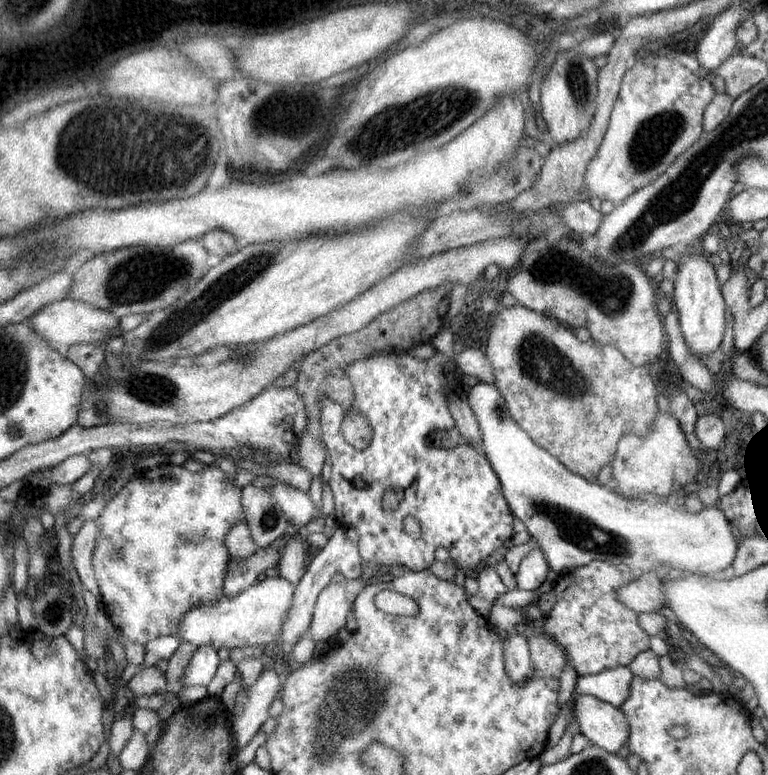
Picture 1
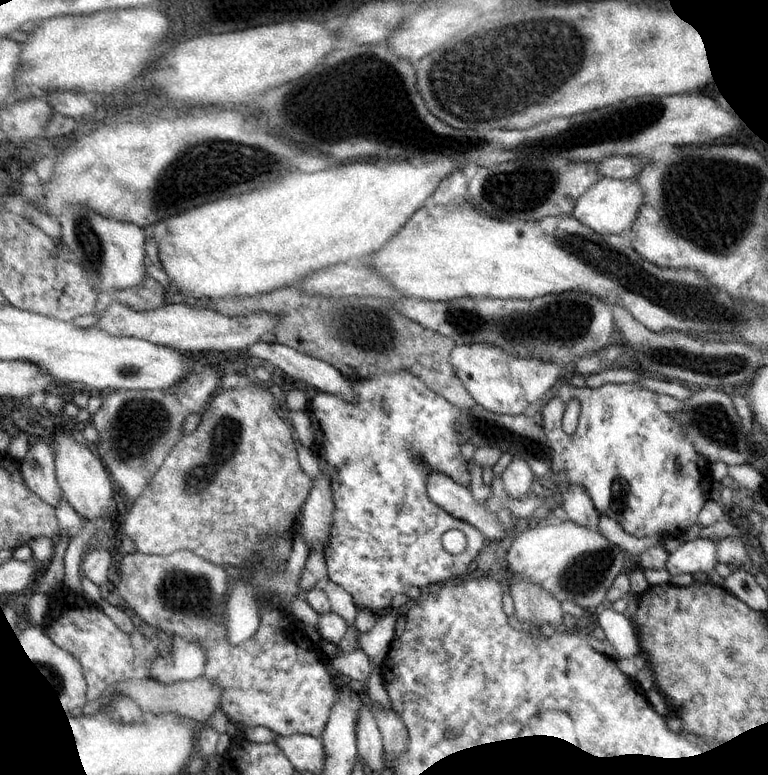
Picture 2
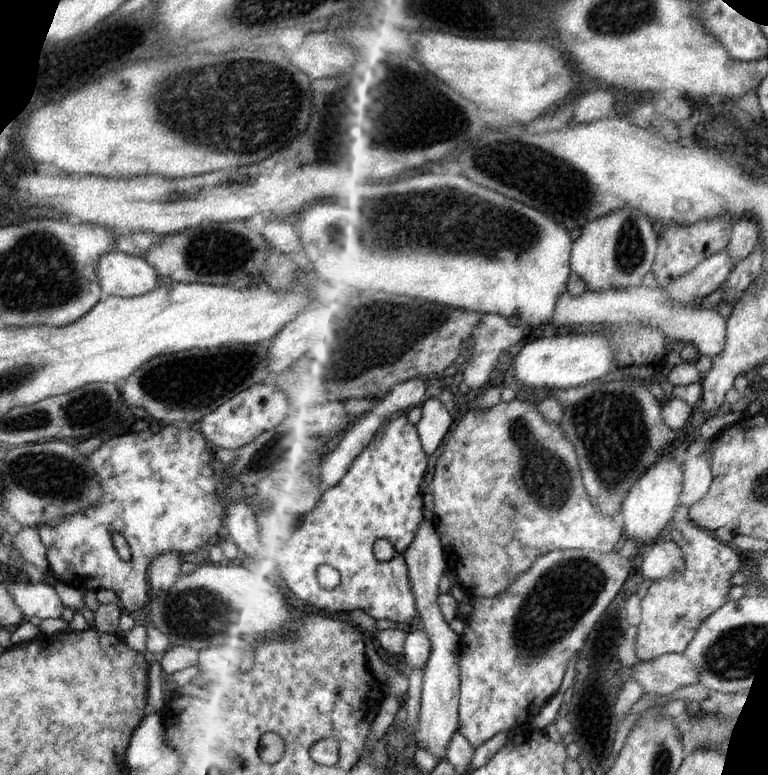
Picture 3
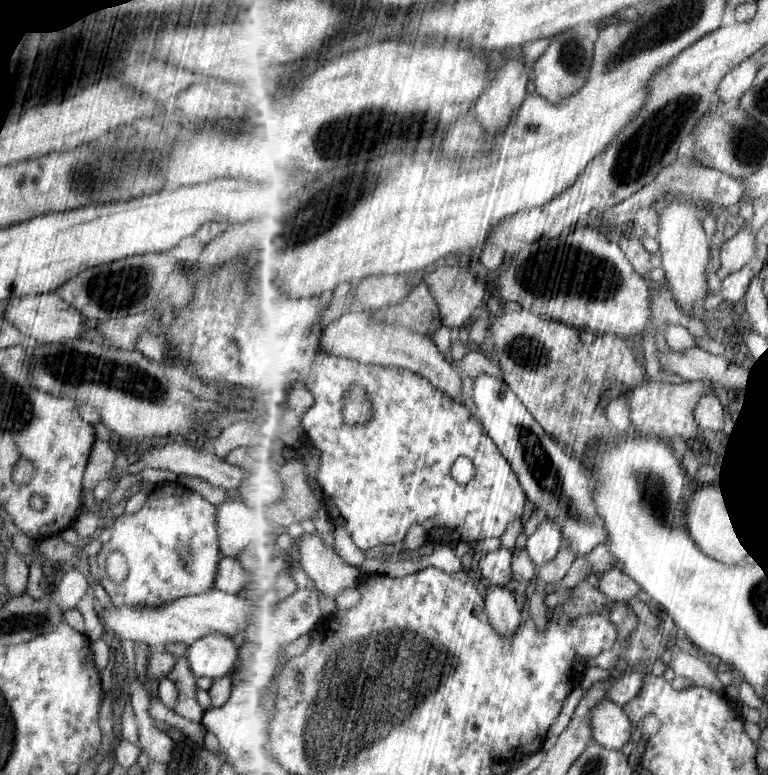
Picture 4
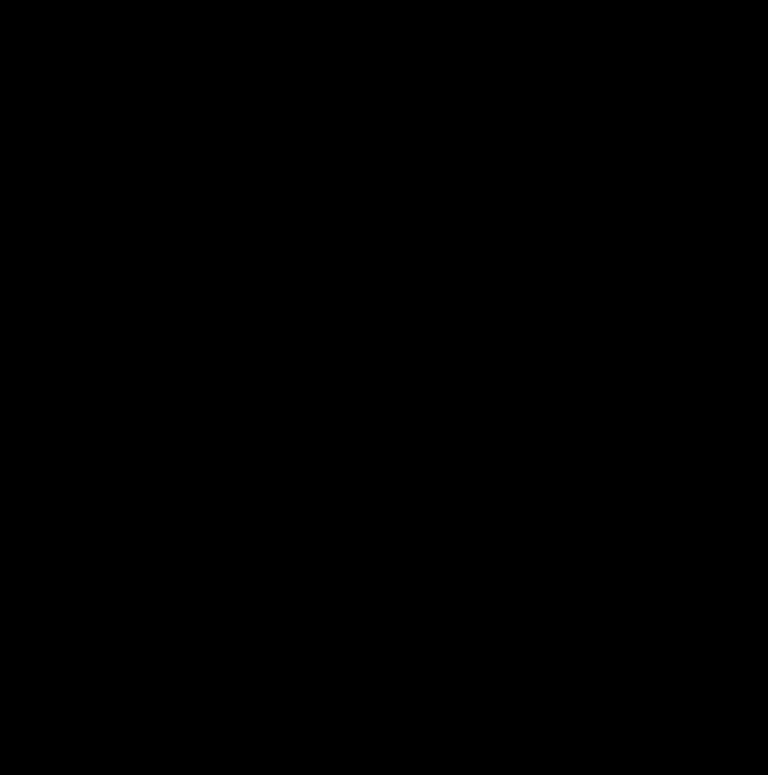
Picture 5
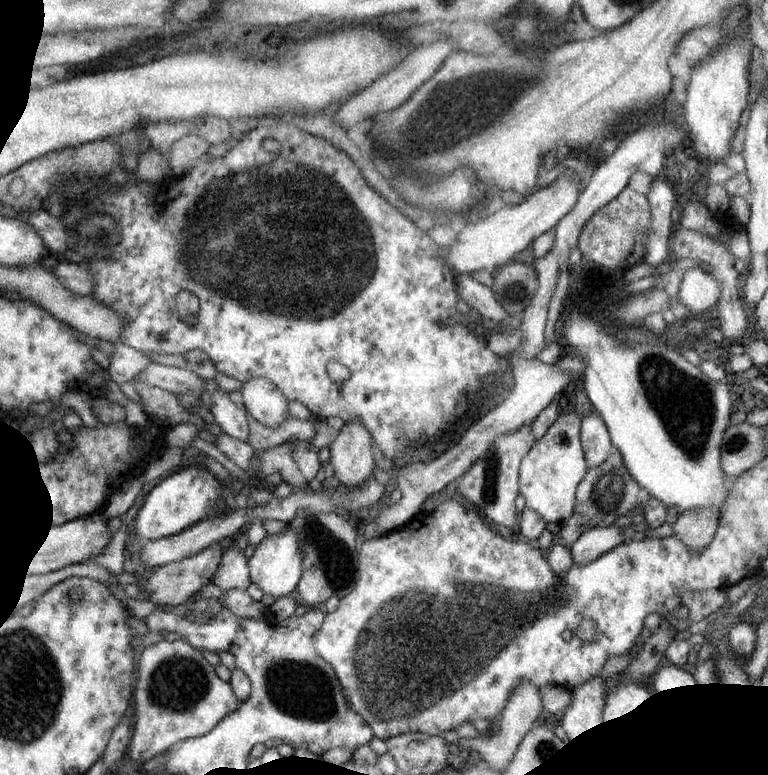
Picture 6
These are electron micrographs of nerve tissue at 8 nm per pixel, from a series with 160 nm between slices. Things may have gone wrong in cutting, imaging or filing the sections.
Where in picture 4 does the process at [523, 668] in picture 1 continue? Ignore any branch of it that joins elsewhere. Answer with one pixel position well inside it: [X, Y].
[500, 604]

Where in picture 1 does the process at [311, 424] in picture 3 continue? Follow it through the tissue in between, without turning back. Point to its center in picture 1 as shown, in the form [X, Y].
[452, 492]

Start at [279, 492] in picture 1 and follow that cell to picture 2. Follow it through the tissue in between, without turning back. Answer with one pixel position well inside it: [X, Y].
[516, 480]

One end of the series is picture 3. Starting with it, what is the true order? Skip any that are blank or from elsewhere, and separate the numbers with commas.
3, 2, 1, 4, 6

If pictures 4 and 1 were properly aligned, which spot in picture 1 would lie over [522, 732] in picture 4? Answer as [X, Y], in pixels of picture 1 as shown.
[529, 736]

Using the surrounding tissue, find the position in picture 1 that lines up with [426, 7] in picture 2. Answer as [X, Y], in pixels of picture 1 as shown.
[201, 56]

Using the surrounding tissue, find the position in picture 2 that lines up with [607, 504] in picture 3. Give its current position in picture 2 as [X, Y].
[140, 511]

